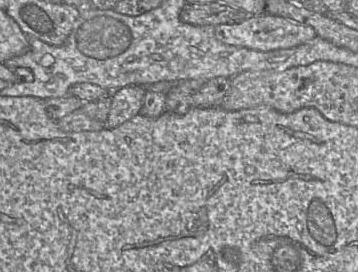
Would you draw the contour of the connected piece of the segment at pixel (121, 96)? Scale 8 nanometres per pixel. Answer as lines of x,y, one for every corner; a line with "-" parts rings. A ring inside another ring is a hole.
129,85
111,92
111,107
104,129
113,129
139,114
146,88

